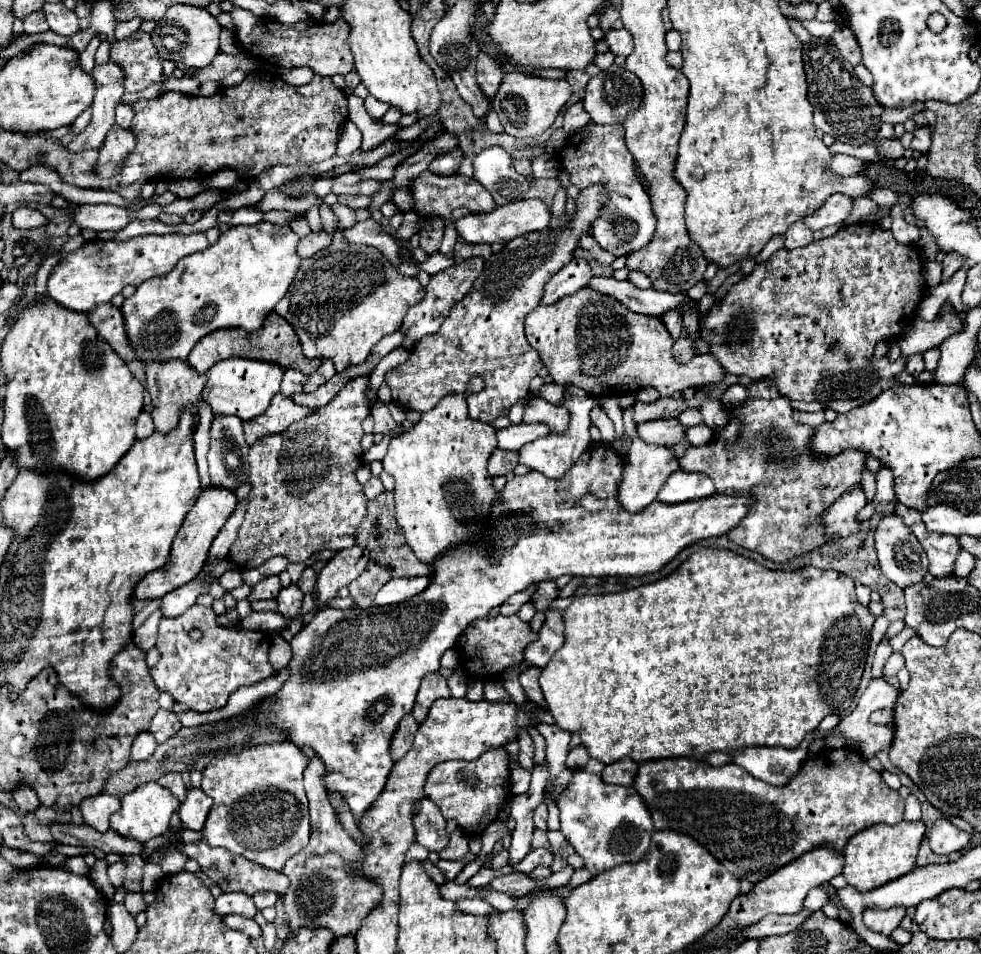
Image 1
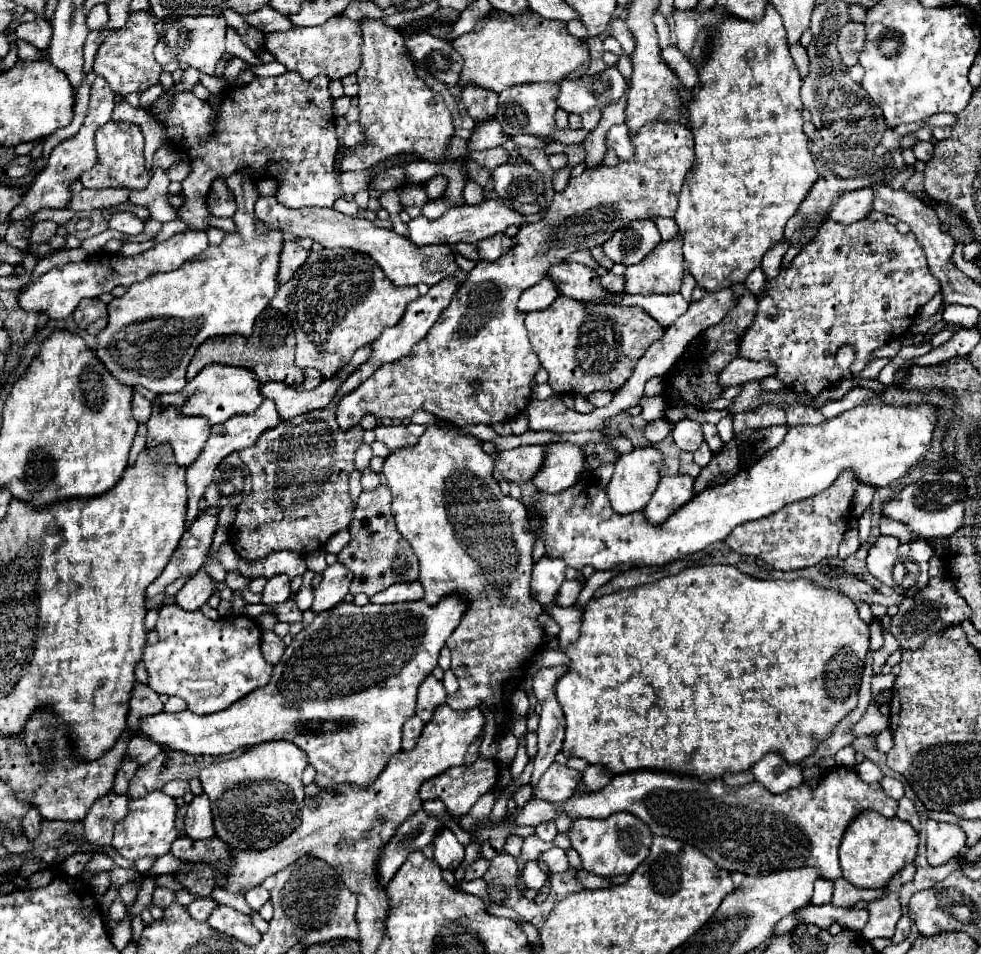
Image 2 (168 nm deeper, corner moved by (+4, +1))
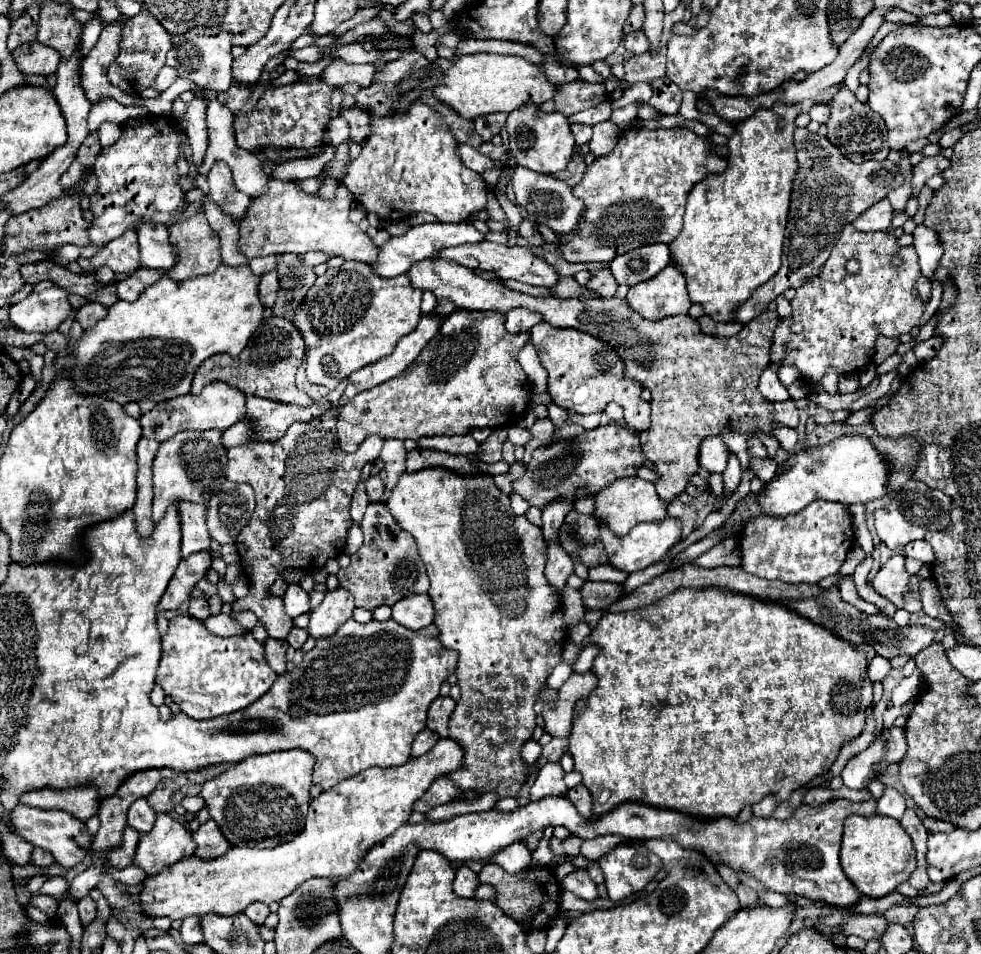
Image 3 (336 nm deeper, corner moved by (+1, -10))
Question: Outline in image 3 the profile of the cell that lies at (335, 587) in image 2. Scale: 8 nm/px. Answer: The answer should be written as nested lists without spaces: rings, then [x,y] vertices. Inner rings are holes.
[[[337,586],[335,590],[327,590],[323,602],[311,610],[311,622],[307,632],[313,638],[325,638],[331,636],[345,620],[351,618],[355,608],[353,594],[345,590],[343,586]]]

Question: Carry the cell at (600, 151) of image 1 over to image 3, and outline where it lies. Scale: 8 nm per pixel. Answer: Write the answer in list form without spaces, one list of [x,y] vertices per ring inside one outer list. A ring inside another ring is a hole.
[[[647,244],[643,248],[635,248],[633,252],[625,252],[609,262],[609,268],[617,280],[617,284],[635,286],[643,280],[653,278],[669,264],[671,252],[667,244]]]

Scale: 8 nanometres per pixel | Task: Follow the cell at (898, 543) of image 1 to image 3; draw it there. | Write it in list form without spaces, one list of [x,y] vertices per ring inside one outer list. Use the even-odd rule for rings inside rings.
[[[905,554],[891,556],[885,566],[875,574],[871,586],[877,594],[891,600],[897,608],[903,608],[907,612],[919,612],[921,610],[921,586],[923,578],[917,574],[909,574],[905,568]]]

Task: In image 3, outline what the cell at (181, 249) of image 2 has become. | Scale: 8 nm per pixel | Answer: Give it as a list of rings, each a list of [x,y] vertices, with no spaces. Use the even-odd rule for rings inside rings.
[[[39,282],[33,292],[9,308],[11,322],[23,332],[55,332],[71,312],[69,292],[55,282]]]

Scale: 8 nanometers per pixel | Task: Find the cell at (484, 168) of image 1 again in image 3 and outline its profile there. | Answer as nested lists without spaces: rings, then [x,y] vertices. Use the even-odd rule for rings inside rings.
[[[515,166],[511,176],[511,188],[515,192],[515,200],[519,208],[525,210],[537,224],[551,226],[555,234],[569,234],[575,230],[583,204],[573,196],[571,188],[565,182],[559,182],[553,176],[541,176],[523,166]]]

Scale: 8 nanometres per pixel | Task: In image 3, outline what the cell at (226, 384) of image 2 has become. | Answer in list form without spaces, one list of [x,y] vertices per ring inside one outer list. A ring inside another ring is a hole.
[[[209,382],[201,394],[185,394],[167,402],[157,404],[151,412],[141,416],[141,428],[145,438],[153,438],[157,442],[165,442],[171,436],[175,436],[181,430],[227,430],[235,422],[243,420],[247,416],[245,412],[245,392],[239,388],[227,384],[227,382]]]

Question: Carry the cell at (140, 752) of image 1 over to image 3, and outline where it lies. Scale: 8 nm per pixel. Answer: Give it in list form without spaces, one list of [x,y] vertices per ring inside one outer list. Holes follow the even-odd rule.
[[[139,798],[131,804],[129,812],[127,812],[127,824],[131,828],[135,828],[137,832],[147,832],[153,826],[153,808],[149,808],[145,798]]]

